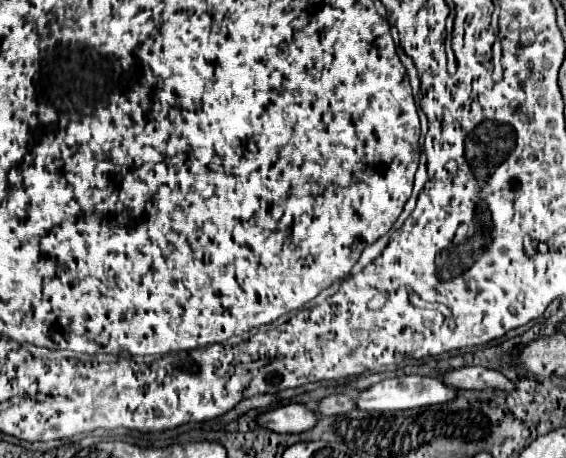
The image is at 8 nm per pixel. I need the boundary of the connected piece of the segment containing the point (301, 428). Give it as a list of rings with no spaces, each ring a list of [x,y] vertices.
[[[287,404],[267,412],[261,412],[255,418],[257,426],[267,428],[277,434],[293,434],[305,432],[317,424],[317,414],[303,404]]]

